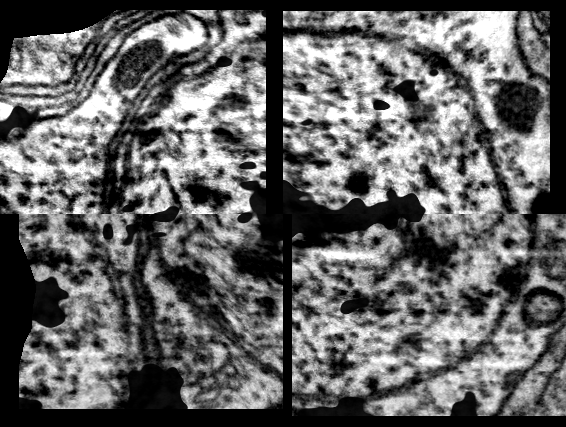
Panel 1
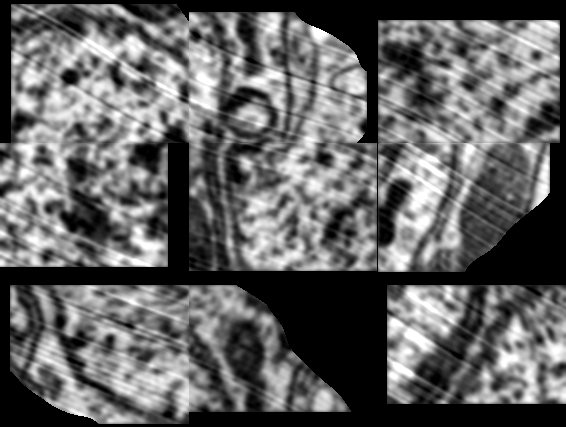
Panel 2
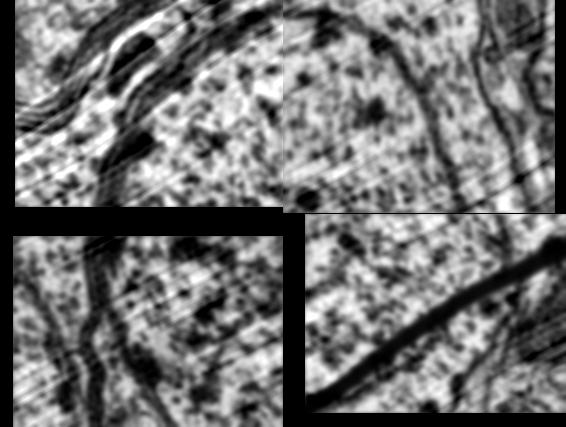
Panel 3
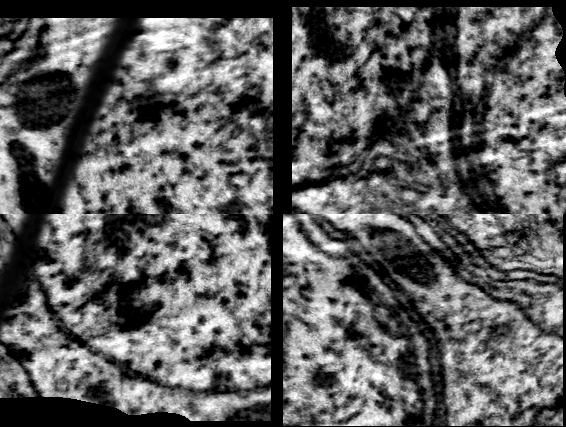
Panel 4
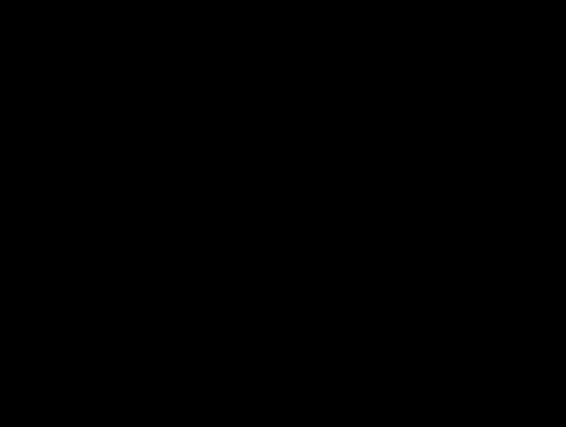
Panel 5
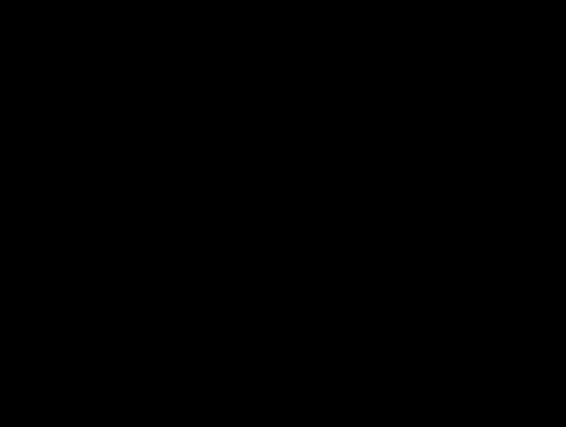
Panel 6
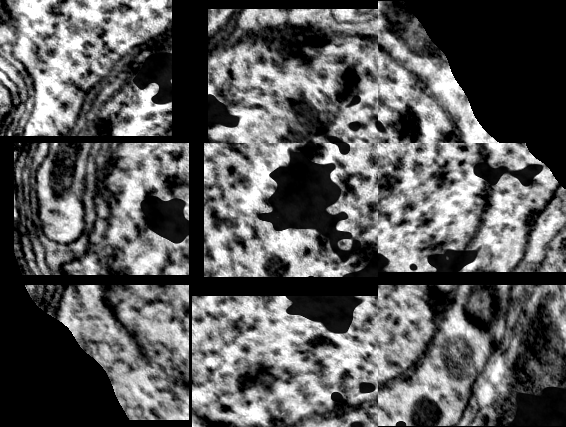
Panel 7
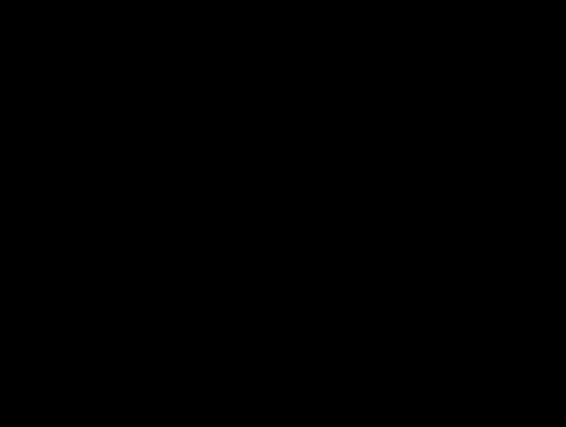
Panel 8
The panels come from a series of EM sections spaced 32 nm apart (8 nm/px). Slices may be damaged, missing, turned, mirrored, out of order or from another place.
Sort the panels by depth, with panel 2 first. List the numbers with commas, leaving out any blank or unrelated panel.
2, 4, 1, 7, 3

